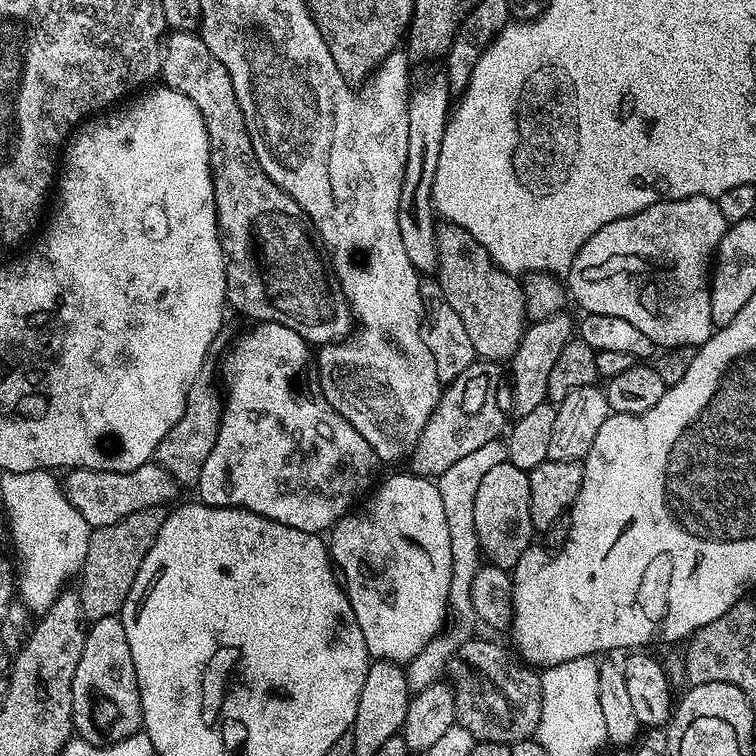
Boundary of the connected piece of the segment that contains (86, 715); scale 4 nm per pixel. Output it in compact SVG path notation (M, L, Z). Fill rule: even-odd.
M119 615L93 620L87 625L82 658L78 658L78 670L74 670L72 727L75 735L91 744L113 744L141 731L143 723L140 691L134 674L134 658L130 658L130 642L126 642L126 630Z

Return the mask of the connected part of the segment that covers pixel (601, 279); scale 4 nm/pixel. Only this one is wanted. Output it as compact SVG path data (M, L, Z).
M711 196L663 200L654 206L646 206L646 210L638 214L630 214L602 226L598 234L590 234L567 270L567 291L585 313L626 318L626 322L642 330L657 349L696 348L706 343L714 331L710 318L710 269L714 264L716 247L722 242L728 226L717 201Z

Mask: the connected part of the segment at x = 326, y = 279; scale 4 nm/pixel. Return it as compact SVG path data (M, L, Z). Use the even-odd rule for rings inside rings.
M169 31L162 44L159 75L162 80L164 76L163 83L167 87L186 94L186 98L198 106L206 126L216 221L220 231L220 245L224 251L227 303L245 312L252 322L290 326L290 330L297 332L312 346L335 344L337 340L345 339L354 328L354 317L348 307L348 300L330 275L329 265L318 247L308 215L302 206L298 206L298 202L294 202L294 198L290 198L290 194L286 194L286 190L270 182L262 170L252 149L246 122L242 118L242 106L238 106L238 98L234 94L234 82L230 82L230 74L226 74L226 66L222 66L222 62L218 62L218 58L206 50L206 42L202 42L196 32ZM276 294L282 294L284 300L276 300Z

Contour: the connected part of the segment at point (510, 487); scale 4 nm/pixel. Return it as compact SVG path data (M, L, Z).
M505 462L494 466L482 478L478 494L474 496L474 530L478 530L480 550L487 563L509 570L518 566L518 558L534 544L528 473Z

